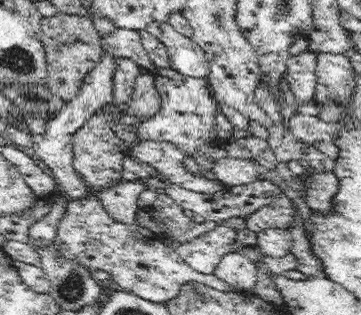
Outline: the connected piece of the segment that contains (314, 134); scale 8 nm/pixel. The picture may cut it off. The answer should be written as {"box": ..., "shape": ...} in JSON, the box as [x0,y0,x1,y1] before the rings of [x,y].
{"box":[281,112,343,145],"shape":[[[296,112],[289,121],[284,121],[282,117],[281,123],[291,131],[297,139],[312,145],[313,142],[322,141],[332,143],[335,134],[337,134],[337,130],[343,128],[343,117],[340,118],[340,121],[326,123],[317,116],[304,115]]]}

